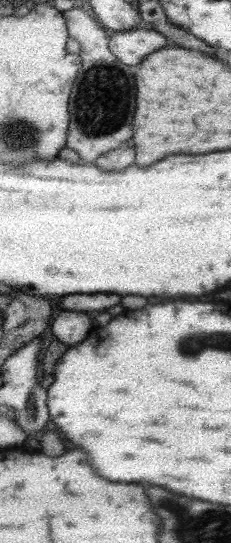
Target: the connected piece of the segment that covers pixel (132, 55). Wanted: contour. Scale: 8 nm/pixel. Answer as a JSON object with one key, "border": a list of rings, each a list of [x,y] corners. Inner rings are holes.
{"border":[[[133,28],[114,32],[110,38],[111,52],[127,66],[139,64],[151,52],[165,47],[166,37],[153,29]]]}

